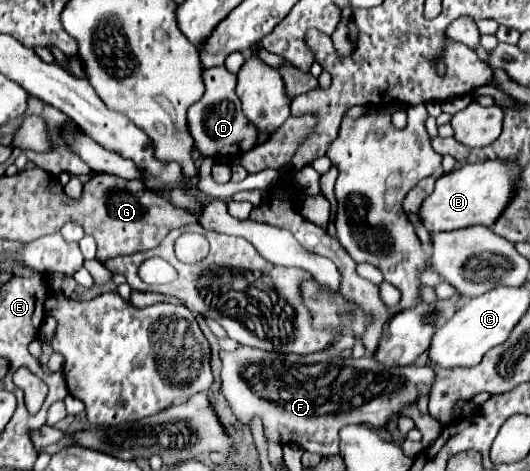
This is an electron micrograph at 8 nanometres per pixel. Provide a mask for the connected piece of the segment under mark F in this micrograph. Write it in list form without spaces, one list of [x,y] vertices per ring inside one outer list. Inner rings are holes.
[[[238,345],[234,351],[220,351],[220,393],[240,423],[250,427],[254,417],[262,419],[264,439],[296,443],[318,455],[338,453],[338,431],[346,425],[368,425],[382,429],[402,407],[418,399],[416,385],[434,381],[430,365],[384,367],[374,357],[342,359],[336,355],[282,355]]]

